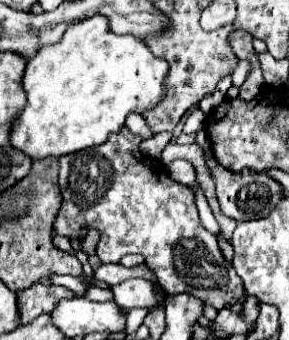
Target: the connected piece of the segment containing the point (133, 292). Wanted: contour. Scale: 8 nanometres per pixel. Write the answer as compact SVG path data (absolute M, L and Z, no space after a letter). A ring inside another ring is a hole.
M131 278L125 280L117 286L111 288L113 292L113 300L121 306L121 308L151 308L157 302L155 290L153 290L153 282L143 280L143 278ZM135 304L149 304L149 306L135 306Z

